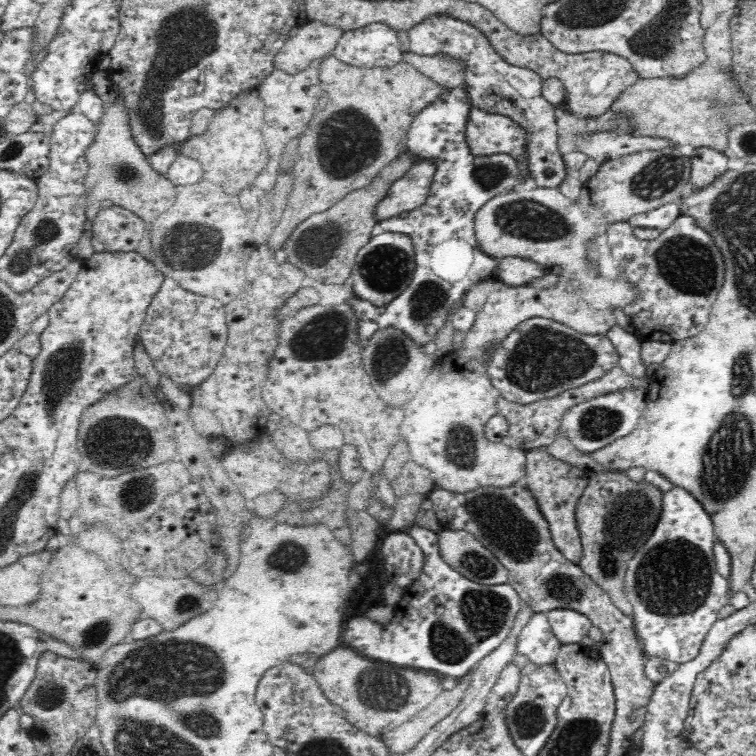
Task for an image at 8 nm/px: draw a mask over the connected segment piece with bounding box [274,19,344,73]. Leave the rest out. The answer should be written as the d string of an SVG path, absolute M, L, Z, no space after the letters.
M308 19L296 30L294 36L288 36L286 42L274 55L274 66L288 73L295 73L306 68L311 60L322 57L336 48L339 38L343 35L343 30L336 26L330 26L324 21Z

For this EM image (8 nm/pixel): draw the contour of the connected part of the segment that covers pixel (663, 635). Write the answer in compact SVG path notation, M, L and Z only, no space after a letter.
M676 486L663 493L661 501L662 510L652 534L627 562L625 595L632 603L635 632L646 656L664 656L680 664L692 660L692 657L697 655L702 639L718 620L718 612L722 605L732 603L737 610L740 610L751 603L753 596L745 591L727 598L725 594L727 581L724 575L718 573L713 555L717 541L713 524L696 497Z

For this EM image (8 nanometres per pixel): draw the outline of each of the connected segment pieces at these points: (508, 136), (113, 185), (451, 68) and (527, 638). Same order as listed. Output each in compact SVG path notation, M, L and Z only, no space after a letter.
M469 107L461 117L465 122L466 141L474 155L510 153L531 183L527 162L523 158L525 132L516 121L476 107Z
M102 71L91 74L89 83L96 87L96 94L104 104L104 116L97 128L94 145L88 148L86 158L90 170L84 178L87 196L87 218L96 216L96 204L102 200L111 200L114 205L120 205L142 217L149 224L160 222L163 210L175 201L176 186L170 182L164 174L158 174L152 170L148 159L134 144L129 124L127 124L127 108L123 106L120 96L120 104L115 102L115 92L109 84L109 80Z
M406 46L402 53L404 61L412 64L424 75L438 82L449 92L454 92L463 82L463 66L451 58L422 56L409 50Z
M534 612L518 636L517 654L526 656L529 665L554 664L562 643L549 628L544 612Z

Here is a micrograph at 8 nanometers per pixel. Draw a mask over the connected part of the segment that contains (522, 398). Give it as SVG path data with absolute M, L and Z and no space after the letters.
M540 317L520 323L489 365L488 377L504 399L527 405L584 386L619 367L620 353L608 335L590 336Z

